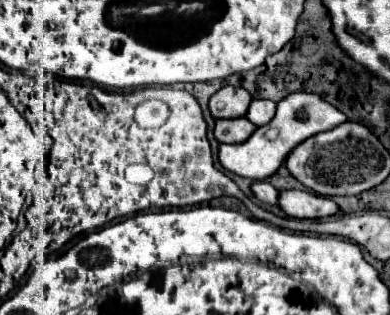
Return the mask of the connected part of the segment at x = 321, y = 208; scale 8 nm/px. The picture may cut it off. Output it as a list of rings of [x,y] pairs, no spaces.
[[[279,191],[279,207],[295,219],[323,219],[337,213],[337,205],[329,197],[311,191]]]

